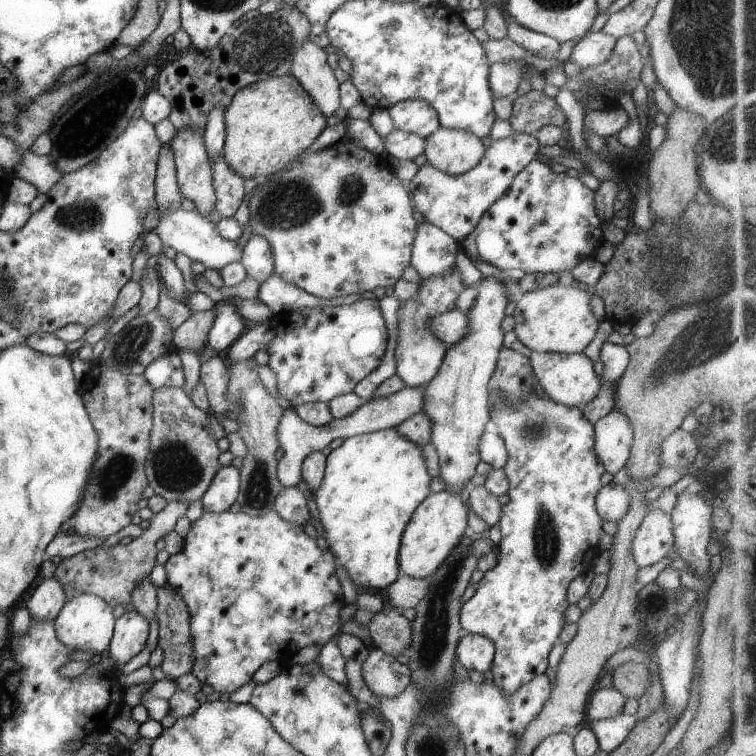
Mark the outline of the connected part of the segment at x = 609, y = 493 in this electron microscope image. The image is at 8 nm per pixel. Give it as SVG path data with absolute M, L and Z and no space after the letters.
M609 482L603 485L595 497L595 510L605 522L619 522L629 506L629 494L624 486Z

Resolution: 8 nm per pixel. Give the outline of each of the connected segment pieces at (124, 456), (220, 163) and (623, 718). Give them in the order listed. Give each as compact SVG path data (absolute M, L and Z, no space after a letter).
M97 363L88 370L80 387L80 395L98 436L97 458L93 462L93 468L89 468L89 480L85 480L85 492L81 504L68 520L75 534L106 539L131 524L131 518L138 511L136 502L142 498L143 489L148 485L144 464L149 456L149 431L153 426L152 394L153 388L142 374L123 376L117 370L103 368Z
M217 156L210 164L213 192L215 192L215 204L213 208L221 214L222 218L229 218L235 214L239 204L243 202L245 188L243 188L243 176L237 176L222 156Z
M619 713L613 718L589 721L588 725L597 739L598 750L609 754L627 738L635 723L634 715Z

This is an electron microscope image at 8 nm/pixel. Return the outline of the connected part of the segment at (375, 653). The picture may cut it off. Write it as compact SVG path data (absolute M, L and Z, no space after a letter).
M375 648L361 663L365 686L379 698L393 698L410 682L409 670L401 659L383 654Z

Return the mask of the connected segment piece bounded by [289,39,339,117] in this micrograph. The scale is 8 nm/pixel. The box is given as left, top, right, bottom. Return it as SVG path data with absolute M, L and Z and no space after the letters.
M309 39L303 40L294 48L289 74L301 84L321 114L328 117L339 107L339 82L325 58L322 48L311 44Z

